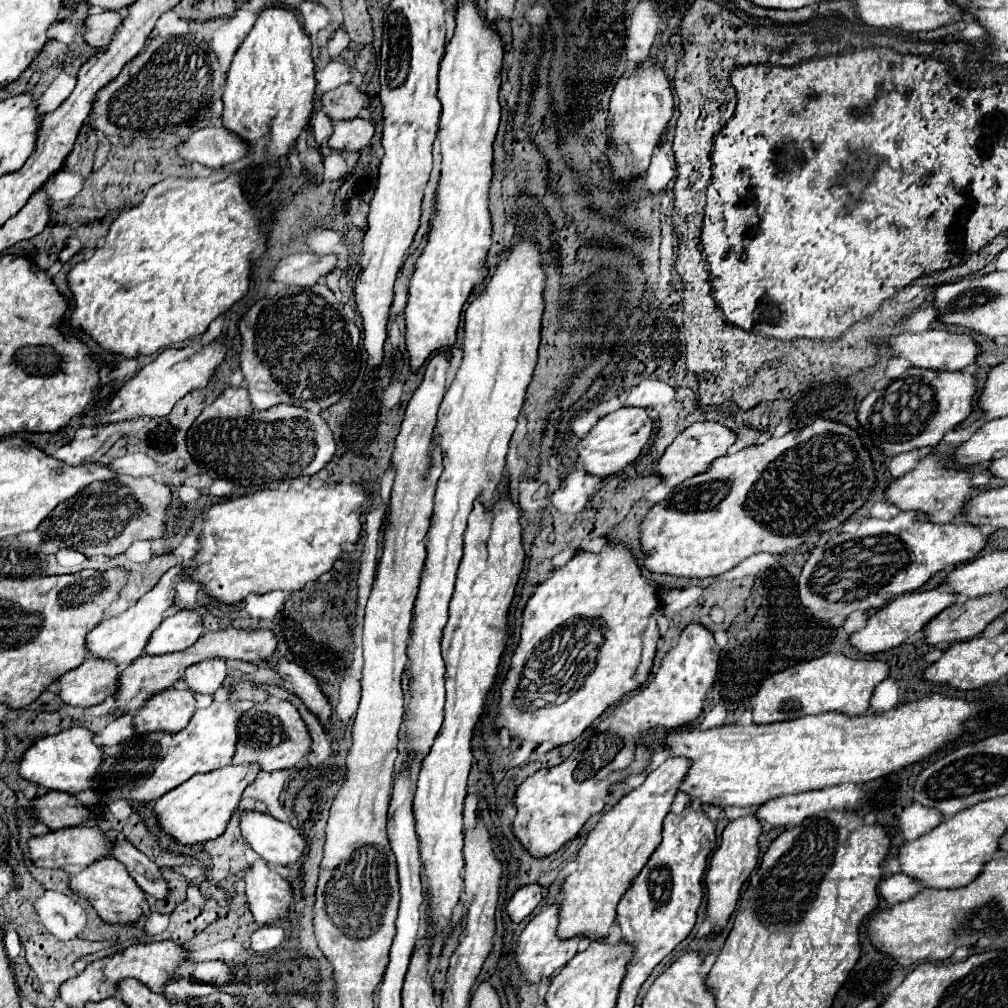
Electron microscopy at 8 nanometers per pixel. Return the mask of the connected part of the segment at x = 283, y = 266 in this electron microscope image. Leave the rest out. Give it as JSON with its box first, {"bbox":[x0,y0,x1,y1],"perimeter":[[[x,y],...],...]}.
{"bbox":[272,254,338,288],"perimeter":[[[292,254],[280,260],[276,270],[272,272],[272,280],[284,282],[284,284],[294,284],[294,286],[304,286],[310,288],[314,286],[320,278],[328,276],[338,264],[336,254]]]}

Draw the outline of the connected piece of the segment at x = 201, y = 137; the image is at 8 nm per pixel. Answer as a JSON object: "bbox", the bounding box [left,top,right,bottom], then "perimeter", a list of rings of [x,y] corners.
{"bbox":[178,128,250,168],"perimeter":[[[202,128],[194,132],[180,148],[178,154],[188,162],[200,162],[208,168],[220,168],[248,156],[250,144],[238,134],[218,128]]]}

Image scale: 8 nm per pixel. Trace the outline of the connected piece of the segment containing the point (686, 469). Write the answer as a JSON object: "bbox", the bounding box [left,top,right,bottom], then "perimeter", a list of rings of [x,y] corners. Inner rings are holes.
{"bbox":[658,422,738,486],"perimeter":[[[696,422],[688,426],[682,434],[678,434],[678,438],[666,448],[664,456],[658,460],[658,470],[664,476],[664,482],[668,486],[678,486],[680,482],[706,472],[706,468],[710,468],[710,464],[716,458],[728,452],[728,448],[736,442],[736,438],[738,438],[736,432],[732,432],[720,422]]]}

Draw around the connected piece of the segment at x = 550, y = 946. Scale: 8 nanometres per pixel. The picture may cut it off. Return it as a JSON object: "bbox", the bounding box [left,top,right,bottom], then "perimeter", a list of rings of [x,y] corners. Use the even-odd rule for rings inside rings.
{"bbox":[516,902,586,982],"perimeter":[[[558,902],[550,906],[542,906],[542,910],[528,922],[524,932],[518,938],[516,946],[516,958],[520,970],[526,974],[528,982],[540,982],[546,976],[552,976],[556,970],[560,970],[570,958],[574,958],[580,950],[580,944],[586,942],[586,936],[574,936],[570,940],[558,940]]]}

